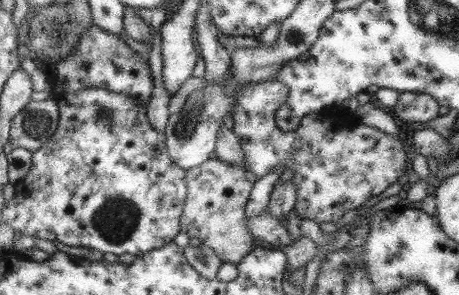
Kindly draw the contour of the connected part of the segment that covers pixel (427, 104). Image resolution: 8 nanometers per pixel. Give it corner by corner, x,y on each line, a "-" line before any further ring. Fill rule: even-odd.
400,92
392,108
394,117
405,123
422,123
439,116
439,105
433,98
416,92

